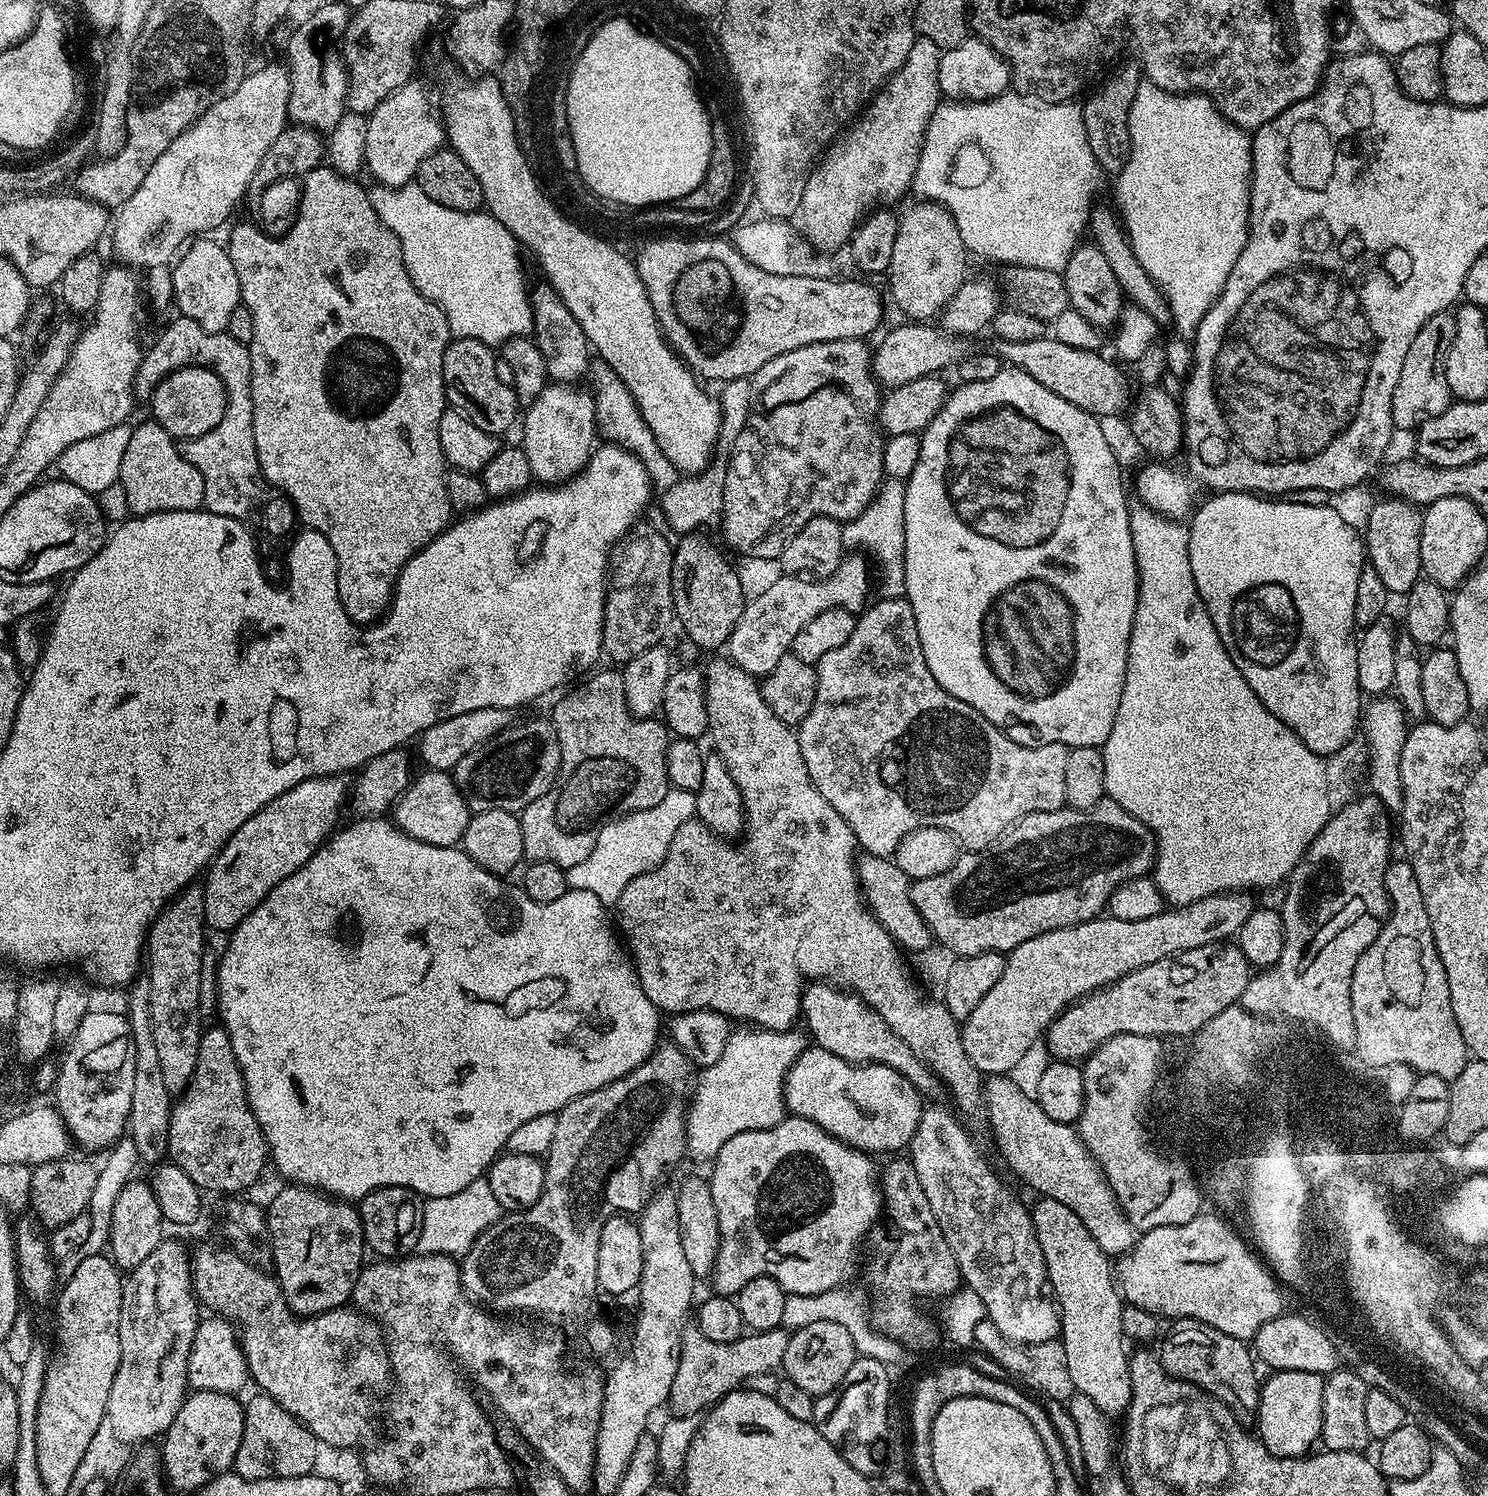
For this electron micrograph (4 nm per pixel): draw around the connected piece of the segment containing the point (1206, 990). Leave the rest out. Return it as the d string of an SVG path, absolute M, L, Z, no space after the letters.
M1217 942L1214 944L1207 944L1206 946L1198 946L1194 950L1186 950L1185 952L1177 952L1174 956L1167 956L1164 960L1158 962L1150 962L1150 966L1142 966L1138 970L1134 970L1130 974L1126 974L1122 979L1116 981L1115 984L1109 984L1103 990L1097 990L1079 1000L1075 1004L1068 1005L1059 1016L1053 1020L1052 1025L1048 1028L1046 1033L1046 1041L1048 1040L1049 1057L1052 1060L1071 1060L1073 1062L1083 1062L1091 1056L1092 1052L1099 1046L1104 1044L1111 1036L1121 1036L1122 1034L1138 1034L1139 1036L1154 1036L1161 1037L1162 1034L1172 1034L1174 1036L1186 1036L1196 1033L1204 1023L1208 1022L1210 1018L1214 1018L1216 1014L1237 1003L1241 999L1248 981L1250 979L1250 965L1247 958L1244 956L1242 950L1235 943L1232 942Z

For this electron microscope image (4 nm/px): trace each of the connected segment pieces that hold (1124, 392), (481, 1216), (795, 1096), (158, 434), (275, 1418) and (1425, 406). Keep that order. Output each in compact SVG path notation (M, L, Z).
M1054 338L1030 342L1000 340L998 346L1001 361L1007 362L1013 368L1022 368L1029 372L1054 390L1060 398L1074 402L1074 406L1086 410L1091 416L1105 418L1104 416L1116 416L1119 412L1127 413L1133 403L1134 392L1132 394L1132 388L1128 385L1128 376L1123 372L1125 369L1115 359L1107 360L1102 354L1103 351L1094 348L1082 350Z
M484 1178L470 1182L470 1186L466 1186L466 1190L458 1194L450 1194L446 1198L425 1199L419 1251L424 1254L463 1258L472 1249L476 1239L487 1228L492 1227L501 1215L502 1209L498 1198L494 1196L494 1190Z
M815 1046L805 1047L784 1077L784 1102L791 1115L806 1118L842 1143L869 1154L896 1154L899 1148L907 1149L911 1145L920 1121L920 1100L922 1093L905 1076L898 1074L898 1070L881 1064L851 1064L830 1054L830 1050Z
M145 419L145 424L135 425L130 442L122 457L119 483L123 485L129 502L129 513L149 516L151 512L195 512L204 502L204 479L195 463L180 453L176 437L157 424Z
M256 1394L244 1409L244 1429L238 1446L234 1471L247 1480L265 1480L271 1476L298 1478L307 1476L315 1466L318 1443L312 1431L267 1394Z
M1451 311L1434 314L1418 330L1410 350L1406 350L1406 362L1402 362L1402 374L1398 374L1398 386L1394 386L1392 395L1393 429L1419 429L1430 418L1442 414L1453 403L1454 397L1446 382L1446 354L1450 354L1450 345L1454 342L1456 318Z

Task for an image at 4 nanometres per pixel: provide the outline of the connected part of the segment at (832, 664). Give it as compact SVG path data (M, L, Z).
M880 598L856 616L854 634L838 646L838 650L830 650L830 654L822 654L822 658L816 663L816 697L814 706L810 706L810 714L802 718L798 725L796 737L802 750L802 758L806 762L806 770L818 786L818 790L842 818L850 826L850 830L856 835L856 843L867 855L888 858L895 853L900 839L914 826L921 828L941 828L946 830L955 840L969 852L981 852L983 848L989 848L992 841L1000 839L1017 820L1021 820L1026 814L1035 812L1056 812L1065 807L1064 795L1066 794L1066 758L1070 749L1064 744L1041 744L1036 748L1028 744L1019 744L1011 740L1009 733L1003 728L997 728L978 710L966 706L958 698L954 698L930 674L930 666L926 666L926 658L922 654L922 642L918 638L918 622L914 622L914 610L907 598Z

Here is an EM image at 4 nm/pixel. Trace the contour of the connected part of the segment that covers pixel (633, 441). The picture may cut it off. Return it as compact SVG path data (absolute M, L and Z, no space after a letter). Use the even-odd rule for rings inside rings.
M603 362L597 363L594 368L594 376L595 372L596 427L599 435L605 441L618 444L628 452L634 453L644 463L644 468L647 470L649 477L657 485L667 485L674 476L673 466L664 453L661 452L654 434L648 427L647 422L642 418L642 414L638 410L638 406L634 402L630 390L624 385L622 378L618 378L618 374L609 364Z

